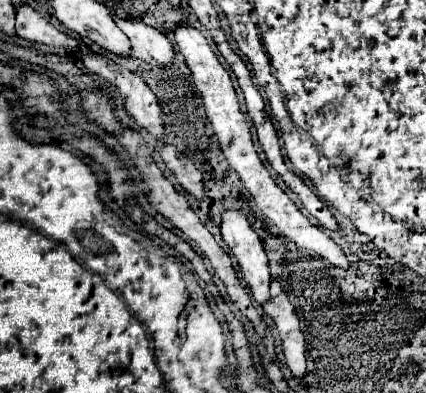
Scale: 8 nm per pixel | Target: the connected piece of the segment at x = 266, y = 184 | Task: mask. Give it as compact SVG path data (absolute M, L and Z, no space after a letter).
M179 26L175 30L175 42L181 50L181 54L185 56L185 64L189 66L191 74L193 74L193 82L197 86L197 90L201 92L201 98L203 98L203 106L205 106L205 112L207 112L207 118L211 120L213 124L213 130L217 134L217 140L219 140L219 146L229 162L229 166L239 174L245 190L255 198L259 210L279 228L279 232L293 240L297 246L300 246L309 251L314 251L320 258L329 260L333 266L337 268L343 268L347 270L349 268L349 262L343 254L343 250L317 226L313 226L301 212L299 208L295 206L295 202L273 182L271 174L267 172L267 168L261 164L259 160L259 154L255 150L255 144L251 140L251 128L245 120L245 114L241 114L239 110L239 100L237 100L237 94L235 94L235 88L233 88L233 82L229 78L229 72L219 64L215 52L209 48L207 40L203 38L203 34L197 30L197 28L191 28L191 26Z

